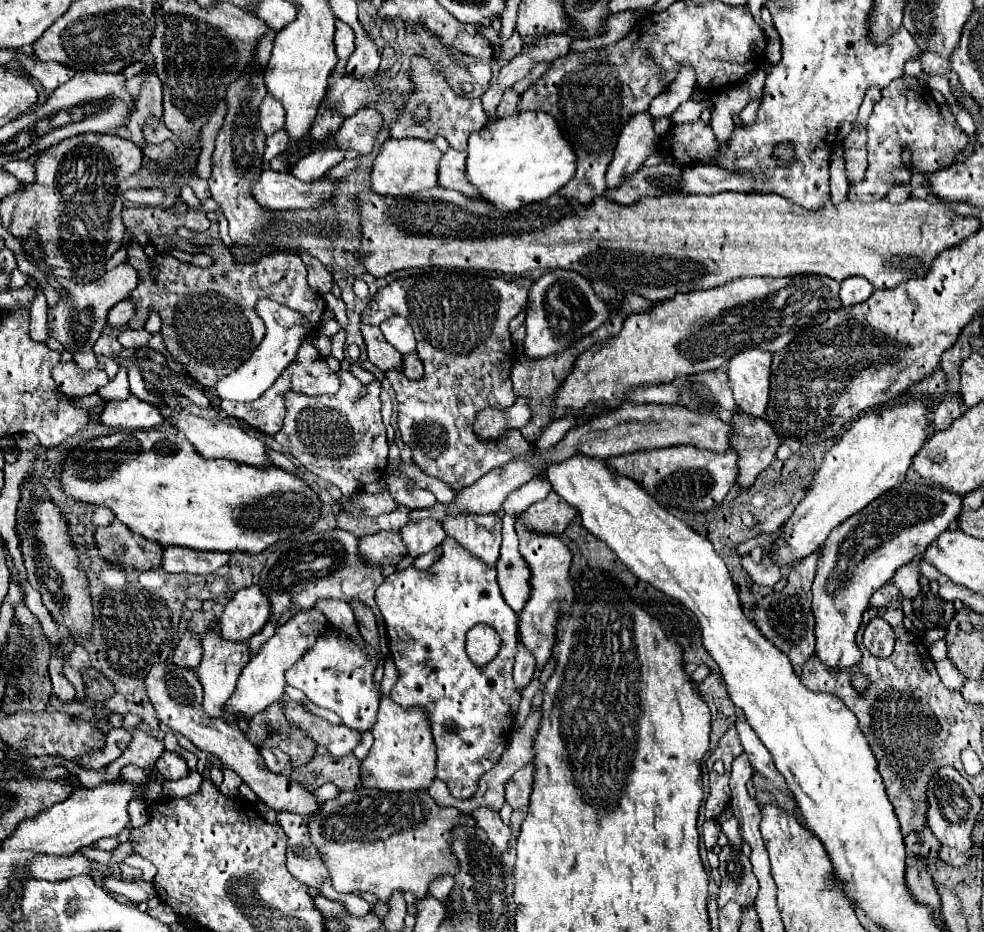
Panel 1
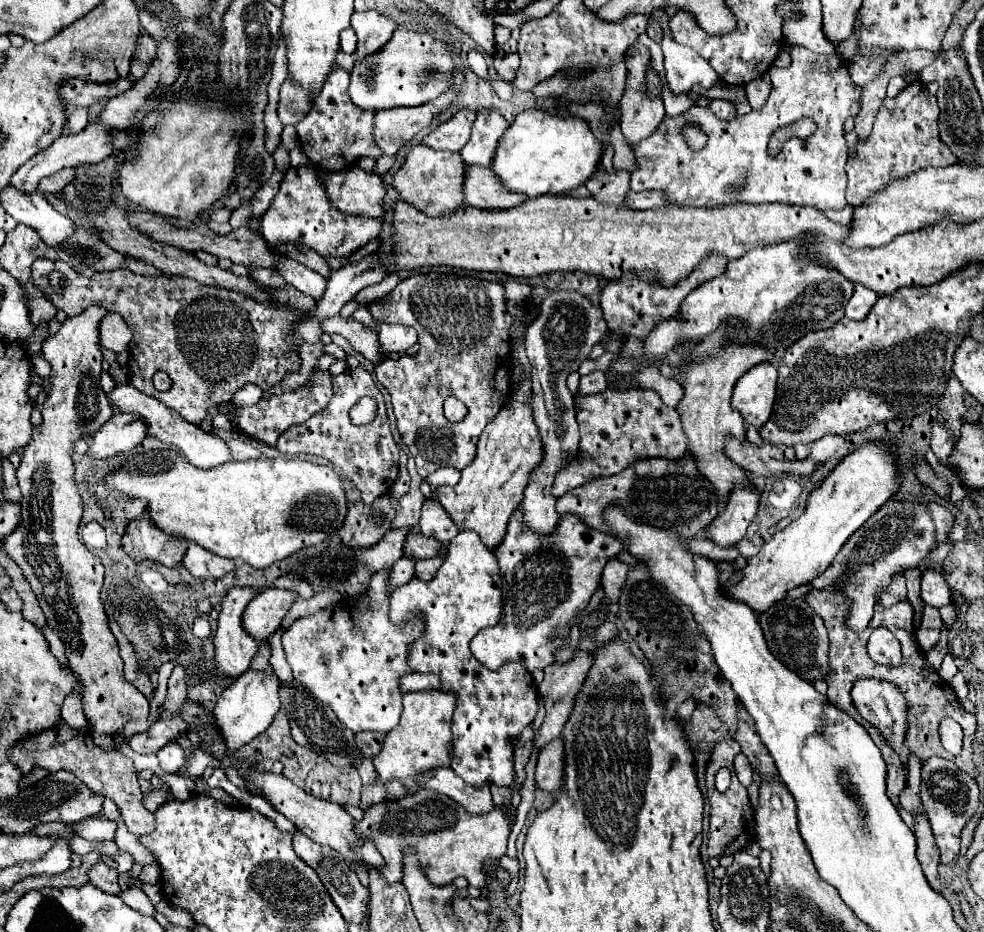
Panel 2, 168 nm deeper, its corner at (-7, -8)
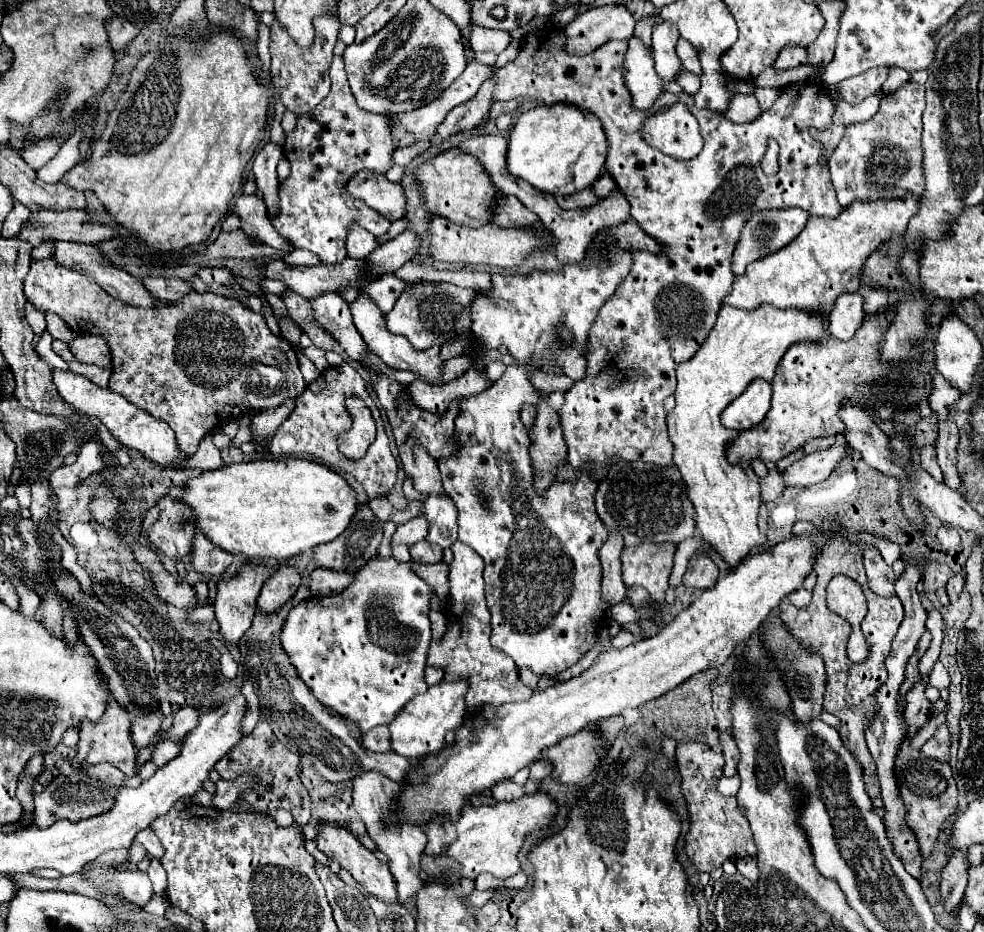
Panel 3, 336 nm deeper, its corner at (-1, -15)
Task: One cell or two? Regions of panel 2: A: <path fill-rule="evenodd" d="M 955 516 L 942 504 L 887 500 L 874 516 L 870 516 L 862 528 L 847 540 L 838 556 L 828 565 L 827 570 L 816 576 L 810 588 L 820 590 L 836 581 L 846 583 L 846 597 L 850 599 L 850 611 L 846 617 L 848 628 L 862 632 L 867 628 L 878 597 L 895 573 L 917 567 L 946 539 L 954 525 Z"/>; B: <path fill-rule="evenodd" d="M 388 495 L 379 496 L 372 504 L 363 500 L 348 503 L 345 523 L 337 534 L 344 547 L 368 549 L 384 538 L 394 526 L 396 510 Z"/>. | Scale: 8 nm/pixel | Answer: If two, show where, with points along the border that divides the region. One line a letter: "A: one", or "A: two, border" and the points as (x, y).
A: one
B: one

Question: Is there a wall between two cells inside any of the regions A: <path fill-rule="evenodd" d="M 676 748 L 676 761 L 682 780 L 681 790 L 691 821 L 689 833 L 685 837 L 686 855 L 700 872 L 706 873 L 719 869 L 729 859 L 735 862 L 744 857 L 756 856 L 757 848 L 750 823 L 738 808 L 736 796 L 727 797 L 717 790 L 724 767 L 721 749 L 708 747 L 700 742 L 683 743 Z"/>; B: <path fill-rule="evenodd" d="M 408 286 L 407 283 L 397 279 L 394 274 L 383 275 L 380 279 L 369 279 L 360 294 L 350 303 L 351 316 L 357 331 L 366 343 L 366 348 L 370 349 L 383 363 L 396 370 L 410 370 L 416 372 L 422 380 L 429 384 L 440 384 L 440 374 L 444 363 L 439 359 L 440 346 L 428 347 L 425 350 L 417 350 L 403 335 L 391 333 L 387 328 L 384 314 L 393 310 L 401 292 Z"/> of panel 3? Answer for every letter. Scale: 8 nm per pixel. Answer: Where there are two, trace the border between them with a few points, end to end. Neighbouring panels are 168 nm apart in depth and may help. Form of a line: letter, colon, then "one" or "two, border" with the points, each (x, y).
A: one
B: two, border (360, 294), (364, 294), (383, 314)

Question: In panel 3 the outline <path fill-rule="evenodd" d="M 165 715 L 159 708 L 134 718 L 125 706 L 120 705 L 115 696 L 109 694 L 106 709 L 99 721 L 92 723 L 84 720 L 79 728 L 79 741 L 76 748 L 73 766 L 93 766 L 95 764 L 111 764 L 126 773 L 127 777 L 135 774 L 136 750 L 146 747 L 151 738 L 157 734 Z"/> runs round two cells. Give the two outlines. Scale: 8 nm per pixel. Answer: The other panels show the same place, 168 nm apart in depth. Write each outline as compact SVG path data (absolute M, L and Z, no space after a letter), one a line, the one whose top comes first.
M109 694L106 709L99 721L92 723L84 720L79 728L79 741L76 748L73 766L93 766L95 764L111 764L126 773L127 777L135 774L136 748L132 738L132 714L120 705L115 696Z
M159 708L137 718L132 718L132 738L136 750L146 747L151 738L157 734L165 715Z

